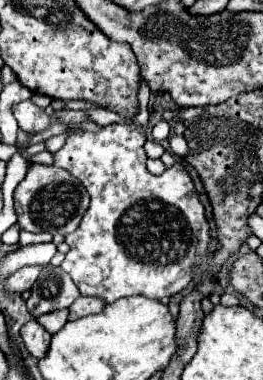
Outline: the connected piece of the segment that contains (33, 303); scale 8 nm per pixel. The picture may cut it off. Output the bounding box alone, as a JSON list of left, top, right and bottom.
[27,265,79,317]

